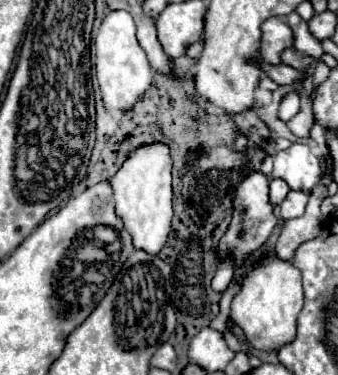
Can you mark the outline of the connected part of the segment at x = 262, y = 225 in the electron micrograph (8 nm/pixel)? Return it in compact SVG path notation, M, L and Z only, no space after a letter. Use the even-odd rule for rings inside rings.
M249 173L237 187L235 191L235 197L233 197L233 219L231 219L231 225L225 233L225 237L221 239L221 257L227 253L227 251L235 251L235 259L237 263L241 263L249 253L257 251L263 247L263 243L267 241L271 229L275 223L279 223L279 219L275 217L273 213L273 203L269 201L269 181L263 173Z

